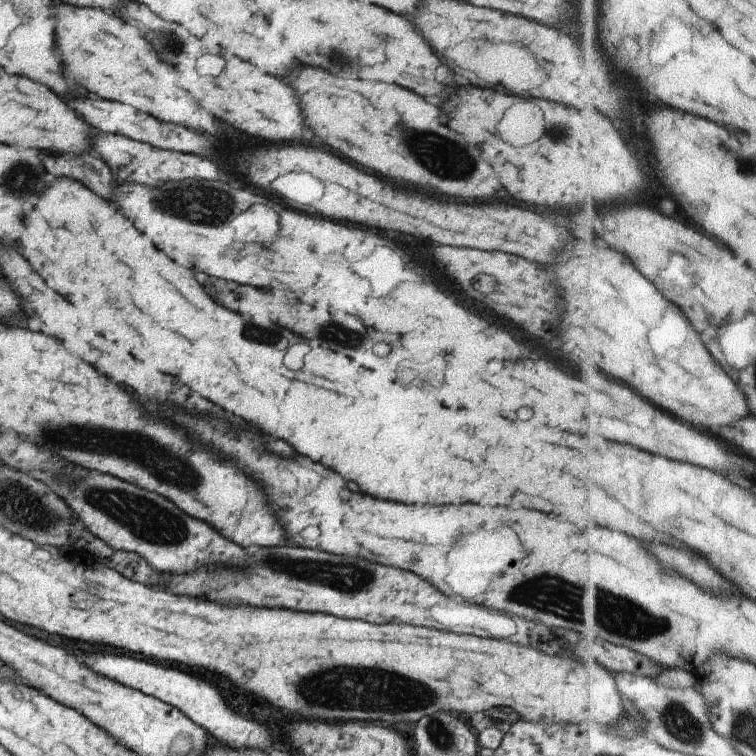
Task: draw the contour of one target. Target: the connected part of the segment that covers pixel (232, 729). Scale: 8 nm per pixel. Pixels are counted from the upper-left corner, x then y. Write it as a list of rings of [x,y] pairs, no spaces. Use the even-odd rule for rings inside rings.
[[[88,654],[82,659],[84,664],[94,670],[100,676],[106,676],[114,682],[124,684],[130,688],[140,690],[144,694],[153,696],[158,700],[171,704],[181,710],[192,722],[205,728],[211,739],[224,746],[230,746],[234,750],[240,748],[254,748],[254,750],[268,750],[276,738],[272,738],[270,730],[254,720],[254,718],[244,718],[236,714],[220,696],[216,688],[212,688],[208,682],[198,680],[194,676],[188,676],[180,670],[172,670],[166,666],[158,666],[152,662],[146,662],[140,656],[124,656],[124,654]]]

